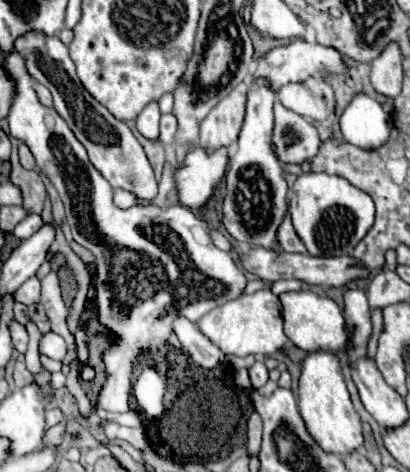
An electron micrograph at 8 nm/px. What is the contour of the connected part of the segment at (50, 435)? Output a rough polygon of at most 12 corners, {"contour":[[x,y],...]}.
{"contour":[[66,424],[46,432],[46,444],[60,446],[66,436]]}

